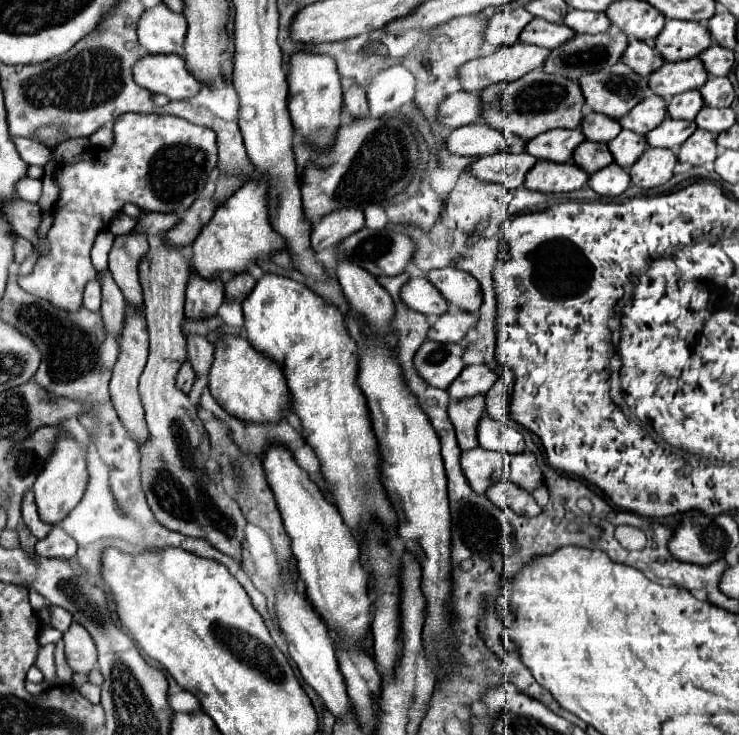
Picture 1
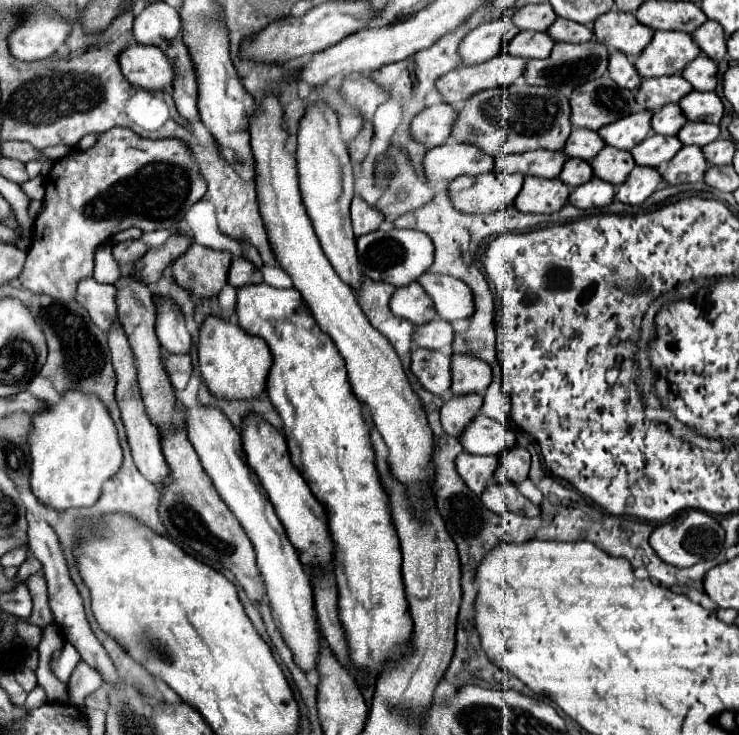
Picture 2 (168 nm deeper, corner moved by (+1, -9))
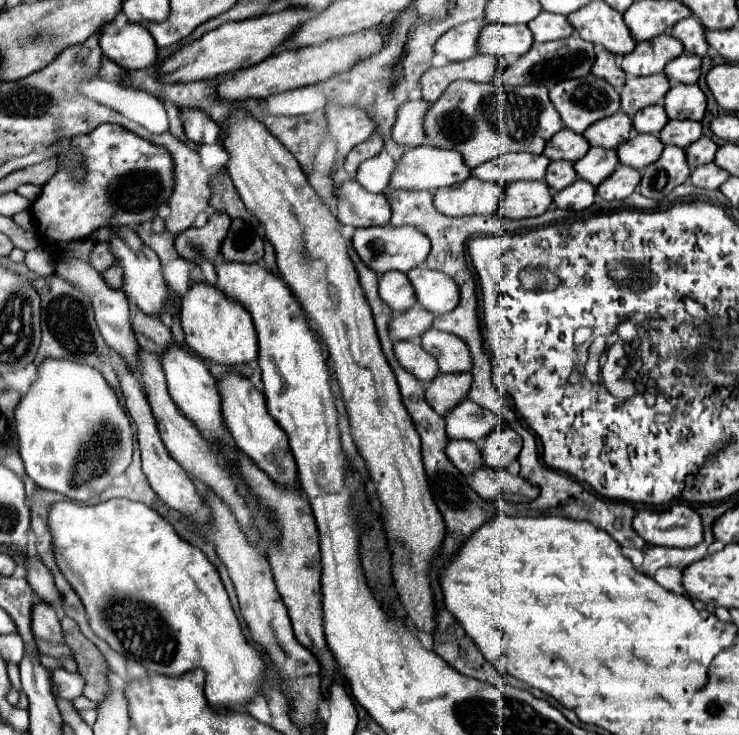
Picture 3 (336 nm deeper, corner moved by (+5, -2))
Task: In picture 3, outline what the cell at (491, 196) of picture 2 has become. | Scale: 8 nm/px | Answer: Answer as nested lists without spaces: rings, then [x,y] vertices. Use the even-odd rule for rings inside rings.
[[[466,178],[462,184],[438,188],[434,194],[434,206],[446,216],[468,214],[492,214],[498,210],[504,186],[498,182]]]

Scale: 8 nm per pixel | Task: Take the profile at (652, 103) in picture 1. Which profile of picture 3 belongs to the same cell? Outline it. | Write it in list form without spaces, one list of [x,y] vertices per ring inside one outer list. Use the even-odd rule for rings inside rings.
[[[620,110],[614,116],[610,116],[606,120],[598,120],[598,124],[592,124],[590,128],[586,128],[584,138],[592,146],[618,148],[620,144],[624,144],[630,138],[632,128],[634,128],[632,118]]]

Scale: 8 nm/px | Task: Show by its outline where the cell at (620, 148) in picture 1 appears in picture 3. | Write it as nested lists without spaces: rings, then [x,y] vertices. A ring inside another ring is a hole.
[[[594,146],[586,152],[584,158],[580,158],[574,164],[574,168],[582,180],[588,180],[590,184],[598,186],[616,170],[618,164],[620,164],[620,160],[616,156],[616,150]]]

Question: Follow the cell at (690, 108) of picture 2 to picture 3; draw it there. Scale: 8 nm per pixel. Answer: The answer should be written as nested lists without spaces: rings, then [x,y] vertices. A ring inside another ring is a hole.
[[[678,84],[670,88],[664,100],[664,108],[668,118],[676,120],[702,120],[706,112],[706,94],[698,84]]]

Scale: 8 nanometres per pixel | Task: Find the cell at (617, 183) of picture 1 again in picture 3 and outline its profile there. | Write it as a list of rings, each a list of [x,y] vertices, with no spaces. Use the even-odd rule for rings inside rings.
[[[576,180],[568,188],[554,194],[554,204],[566,210],[584,210],[596,200],[596,186],[586,180]]]

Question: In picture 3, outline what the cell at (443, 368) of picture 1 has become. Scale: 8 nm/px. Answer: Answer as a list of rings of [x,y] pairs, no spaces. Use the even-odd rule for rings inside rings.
[[[394,342],[394,352],[402,368],[406,368],[410,374],[414,374],[418,380],[428,382],[434,380],[440,370],[434,356],[430,356],[418,342]]]

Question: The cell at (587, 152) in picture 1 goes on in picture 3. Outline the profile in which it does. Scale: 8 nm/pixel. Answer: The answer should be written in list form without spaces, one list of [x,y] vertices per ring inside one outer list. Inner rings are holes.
[[[566,160],[552,162],[550,168],[548,168],[548,172],[546,172],[546,182],[550,184],[550,188],[554,192],[566,188],[576,178],[578,178],[578,174],[574,172],[574,162],[566,162]]]

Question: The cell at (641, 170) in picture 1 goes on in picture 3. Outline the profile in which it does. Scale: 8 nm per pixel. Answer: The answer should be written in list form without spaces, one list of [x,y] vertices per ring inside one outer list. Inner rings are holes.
[[[620,164],[612,172],[612,176],[608,176],[596,188],[596,192],[598,192],[598,196],[602,200],[624,200],[624,198],[628,198],[636,190],[640,180],[642,180],[642,176],[640,176],[640,172],[636,168],[628,168],[628,166]]]

